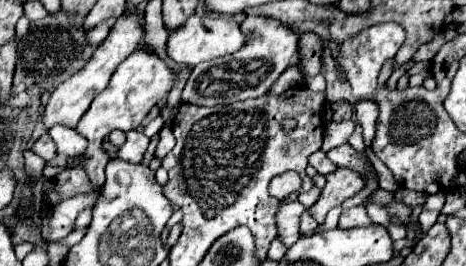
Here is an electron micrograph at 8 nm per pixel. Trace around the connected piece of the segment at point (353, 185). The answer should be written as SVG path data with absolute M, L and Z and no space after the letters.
M345 167L335 169L331 175L327 175L327 185L323 187L319 201L309 209L309 213L317 223L323 223L331 207L341 205L345 199L359 193L363 185L365 185L365 179L357 171L345 169Z

